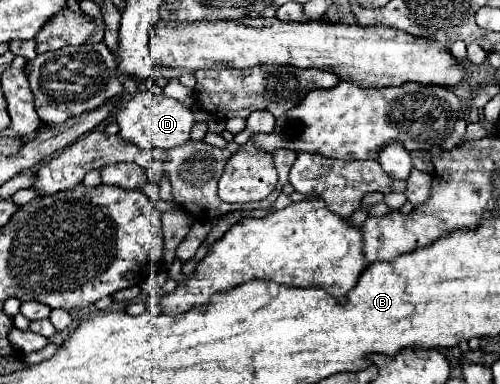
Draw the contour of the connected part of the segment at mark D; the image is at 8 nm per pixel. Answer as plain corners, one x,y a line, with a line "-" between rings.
139,91
125,101
117,111
119,135
143,149
173,149
189,141
189,131
195,125
195,113
177,99
165,95
153,95
151,91

